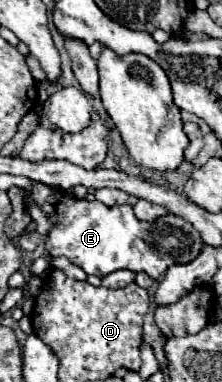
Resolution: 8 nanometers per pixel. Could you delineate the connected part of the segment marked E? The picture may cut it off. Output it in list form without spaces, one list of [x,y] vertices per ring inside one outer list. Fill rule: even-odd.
[[[35,182],[31,188],[31,204],[39,206],[51,222],[45,250],[51,256],[65,256],[87,274],[95,274],[99,278],[121,268],[147,272],[151,278],[159,278],[169,266],[189,262],[197,252],[201,252],[203,240],[199,232],[189,222],[173,214],[161,216],[153,222],[141,222],[129,204],[105,206],[97,200],[75,198],[63,190],[57,192],[57,188],[41,182]]]

